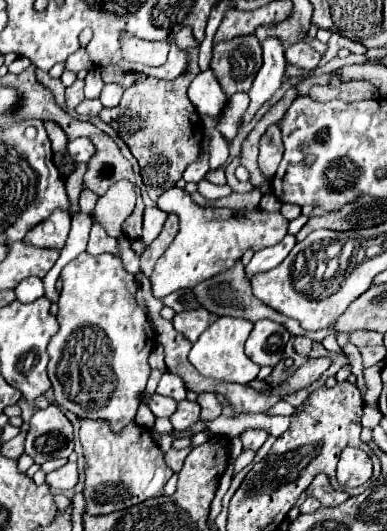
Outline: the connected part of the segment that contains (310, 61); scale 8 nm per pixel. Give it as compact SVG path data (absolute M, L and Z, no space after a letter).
M298 42L286 48L286 62L302 70L314 70L320 62L321 55L306 42Z

